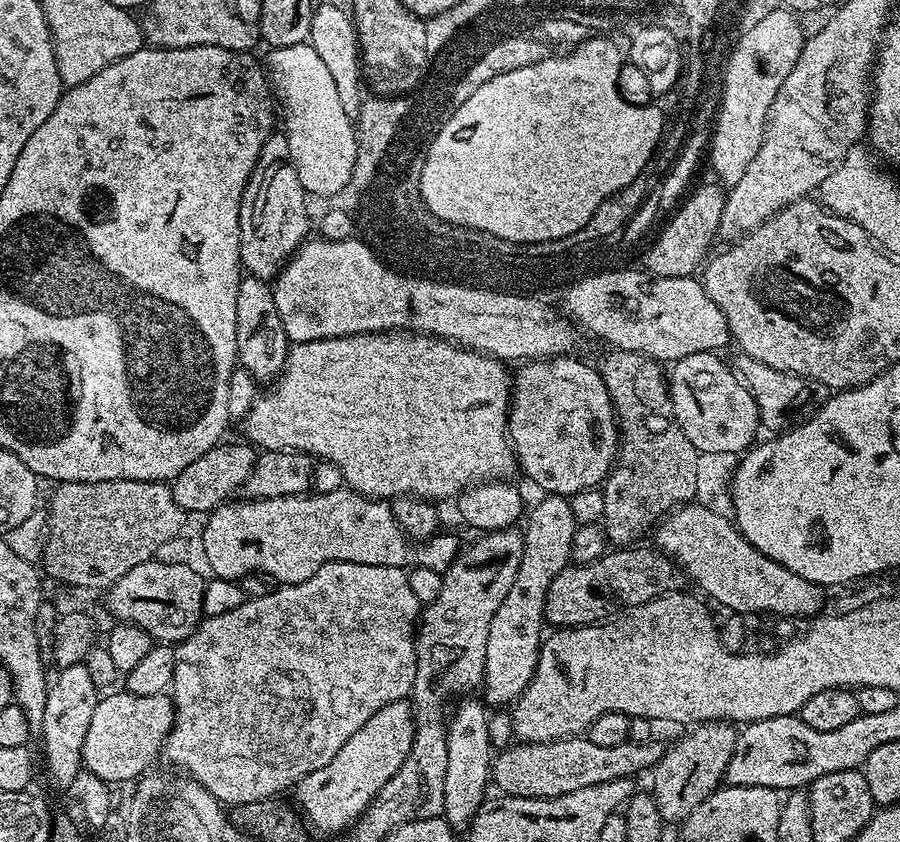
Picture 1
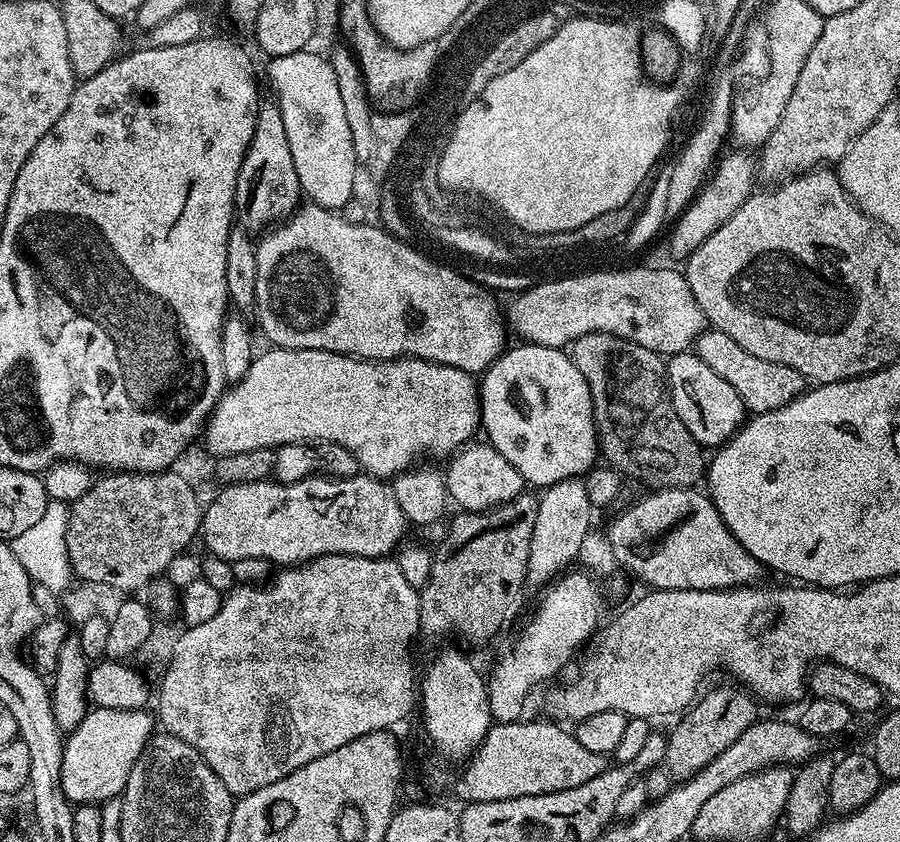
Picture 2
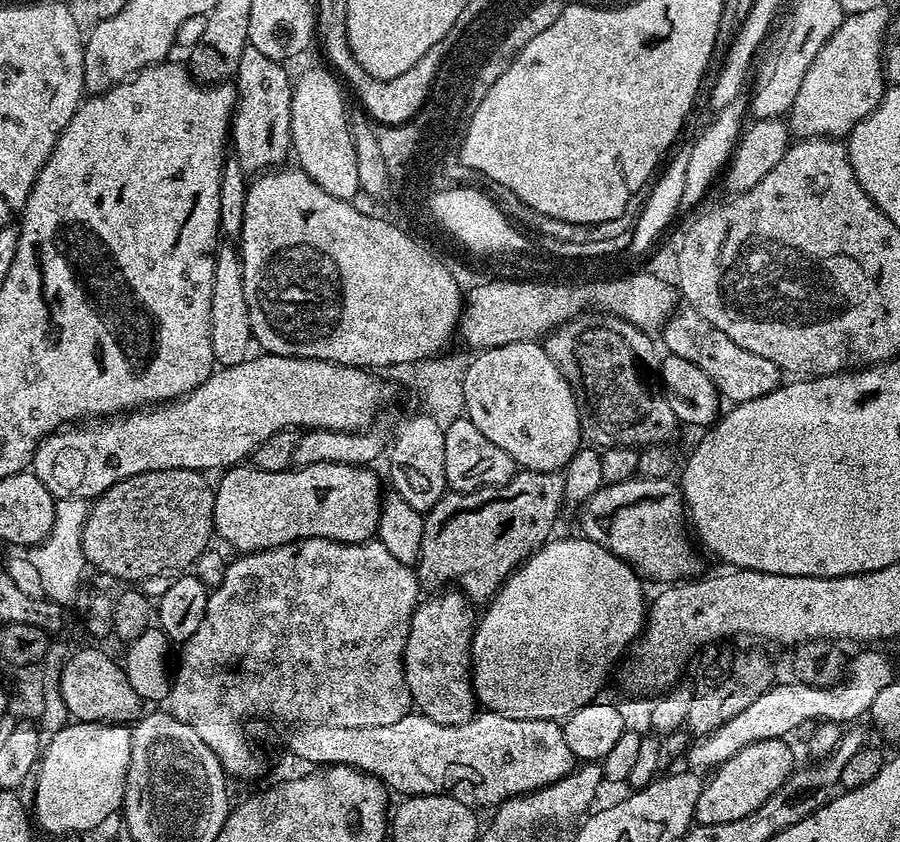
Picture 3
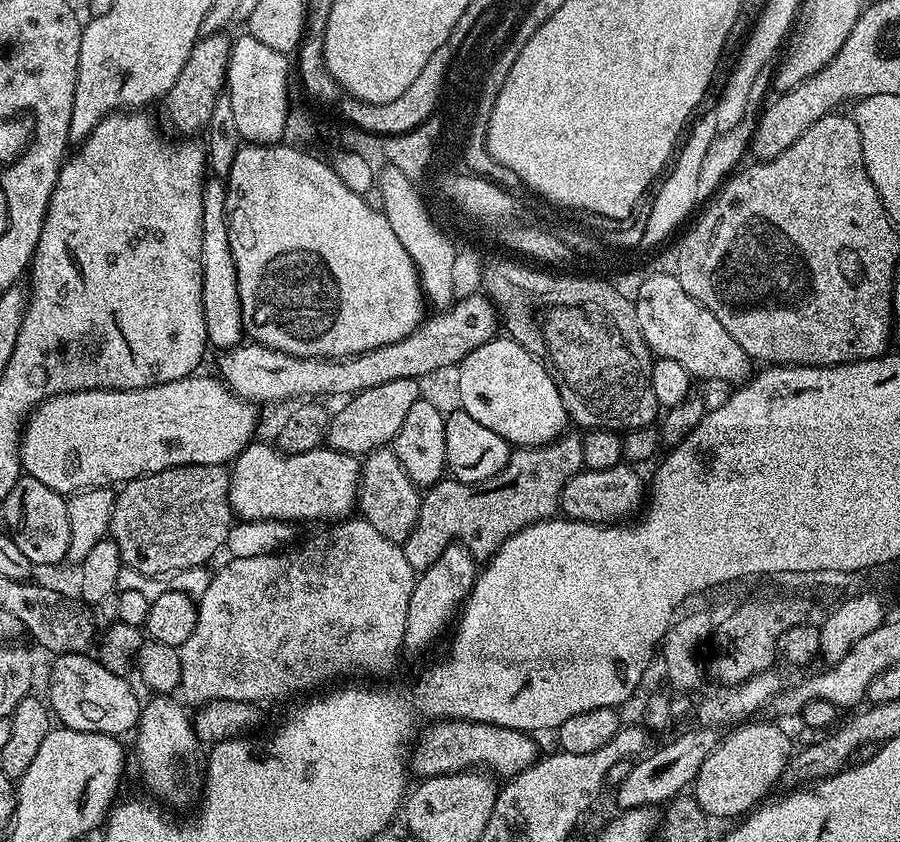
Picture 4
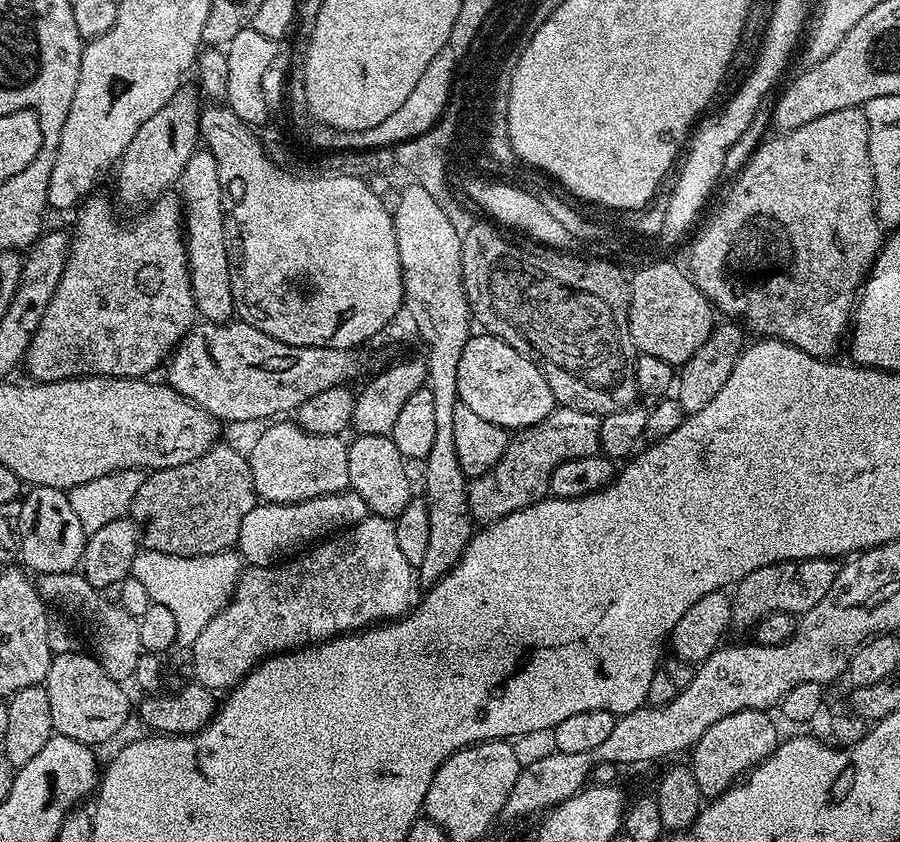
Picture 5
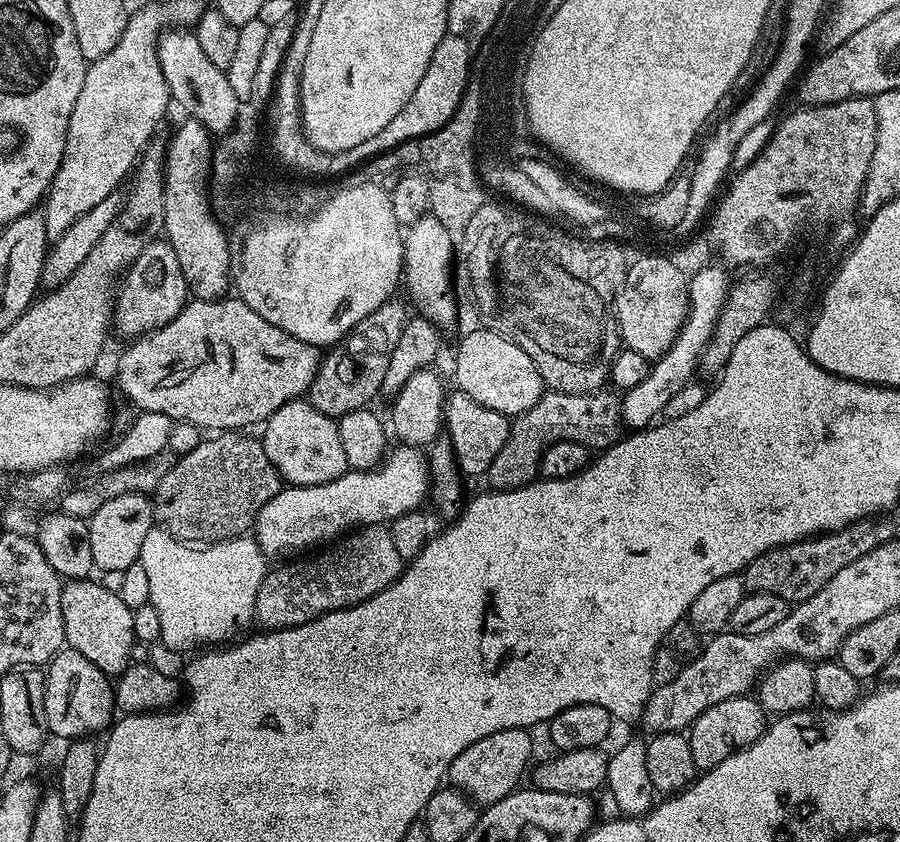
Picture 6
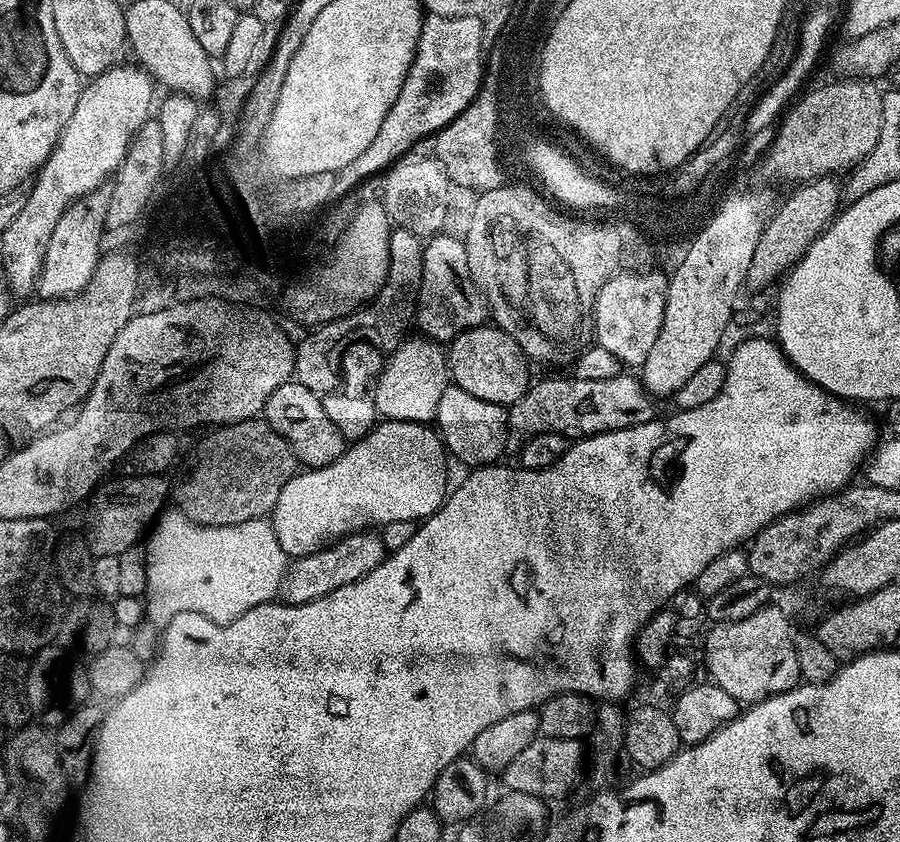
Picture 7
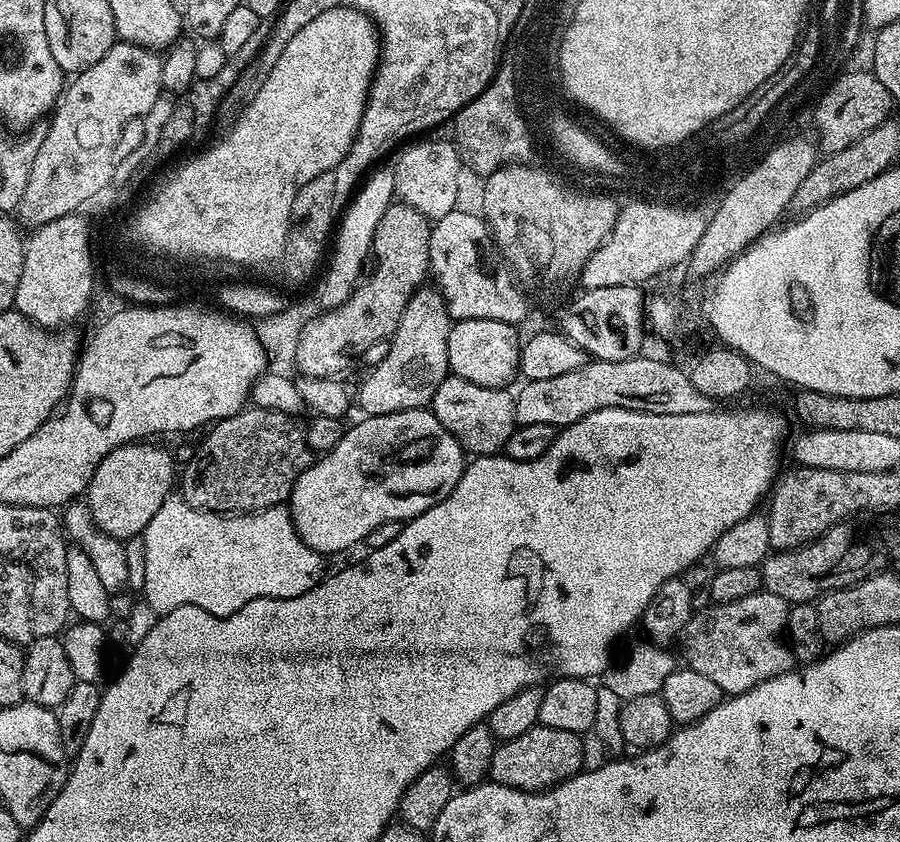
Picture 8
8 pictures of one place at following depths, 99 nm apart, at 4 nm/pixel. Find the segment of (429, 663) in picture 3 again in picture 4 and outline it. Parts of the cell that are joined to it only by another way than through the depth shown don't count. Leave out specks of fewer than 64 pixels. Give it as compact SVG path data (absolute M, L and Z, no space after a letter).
M454 543L446 546L434 563L416 579L406 610L406 632L403 651L416 654L428 649L453 623L478 575L478 564L466 546Z

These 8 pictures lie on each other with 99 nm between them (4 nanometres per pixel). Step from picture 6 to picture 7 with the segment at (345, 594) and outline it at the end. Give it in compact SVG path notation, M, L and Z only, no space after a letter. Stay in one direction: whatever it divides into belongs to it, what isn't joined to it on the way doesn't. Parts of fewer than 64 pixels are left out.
M375 531L353 532L352 535L337 540L328 548L293 559L282 589L283 599L289 604L314 602L314 598L322 598L330 594L330 590L338 590L340 586L350 586L350 582L358 582L358 578L370 574L374 566L381 564L385 555L384 544Z

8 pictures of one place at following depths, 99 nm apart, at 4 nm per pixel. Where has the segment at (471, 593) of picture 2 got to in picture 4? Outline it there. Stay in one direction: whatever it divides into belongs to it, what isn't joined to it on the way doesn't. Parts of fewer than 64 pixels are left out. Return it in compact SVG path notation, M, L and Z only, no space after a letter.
M565 434L536 448L517 447L494 478L477 484L445 478L432 485L423 493L418 522L414 522L410 538L402 545L412 571L417 574L426 571L442 550L454 543L466 546L475 561L487 562L515 532L555 517L562 486L584 468L582 444L579 435Z

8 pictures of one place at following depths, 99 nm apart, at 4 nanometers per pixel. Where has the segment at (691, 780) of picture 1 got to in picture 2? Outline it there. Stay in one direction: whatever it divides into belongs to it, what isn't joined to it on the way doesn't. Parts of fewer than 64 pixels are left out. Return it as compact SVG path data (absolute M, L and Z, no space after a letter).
M735 683L720 684L707 692L708 689L675 721L677 724L672 732L667 733L666 758L662 766L673 781L689 780L698 774L698 770L702 770L702 766L710 766L710 762L714 762L714 758L718 758L718 754L730 746L730 742L735 742L758 719L757 701L741 691Z

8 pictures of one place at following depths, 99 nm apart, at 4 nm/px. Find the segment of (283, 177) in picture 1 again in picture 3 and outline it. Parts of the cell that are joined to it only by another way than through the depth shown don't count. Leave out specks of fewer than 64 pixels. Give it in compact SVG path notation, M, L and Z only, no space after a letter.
M250 46L242 50L242 58L234 73L237 90L236 114L232 120L230 148L234 159L242 166L245 174L263 174L275 170L289 159L292 152L292 113L293 77L281 61L266 58L259 50Z

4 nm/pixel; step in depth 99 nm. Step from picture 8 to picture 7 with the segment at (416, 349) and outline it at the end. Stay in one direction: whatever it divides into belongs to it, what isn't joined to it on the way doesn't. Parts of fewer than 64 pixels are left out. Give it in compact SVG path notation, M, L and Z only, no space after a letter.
M416 334L413 340L412 337L405 339L387 357L384 369L376 379L372 401L383 419L428 424L435 421L438 398L442 398L449 386L450 373L445 349L437 341Z

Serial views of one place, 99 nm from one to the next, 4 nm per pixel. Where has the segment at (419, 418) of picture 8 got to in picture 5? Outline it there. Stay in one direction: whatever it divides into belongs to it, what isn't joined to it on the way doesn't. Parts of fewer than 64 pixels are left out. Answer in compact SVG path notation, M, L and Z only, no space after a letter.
M351 490L310 498L301 504L257 502L254 510L242 518L242 530L238 530L236 548L245 565L271 568L293 554L303 553L309 546L333 535L337 530L352 528L369 515L366 502L362 502L359 494Z

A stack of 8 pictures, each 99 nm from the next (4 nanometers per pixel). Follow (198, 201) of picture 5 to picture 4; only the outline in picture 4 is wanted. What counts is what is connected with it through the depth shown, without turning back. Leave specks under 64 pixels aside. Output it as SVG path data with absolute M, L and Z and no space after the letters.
M209 179L204 186L202 206L202 314L206 318L209 345L219 350L240 347L246 336L242 322L242 302L238 298L238 270L230 246L229 223L225 181Z

